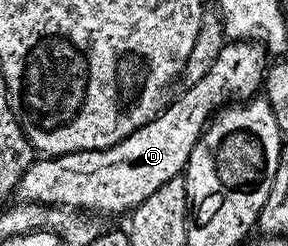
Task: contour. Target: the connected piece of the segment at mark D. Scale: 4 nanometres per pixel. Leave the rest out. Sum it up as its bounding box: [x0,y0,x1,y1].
[16,41,267,215]

